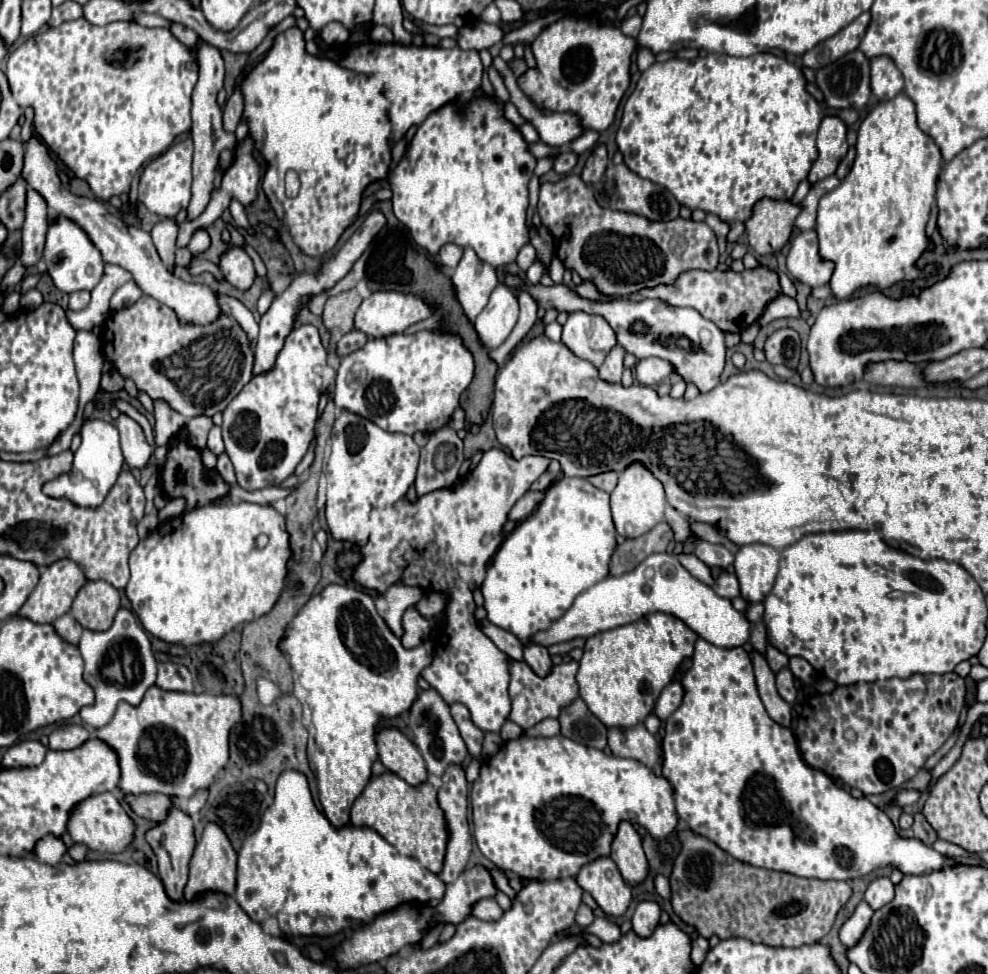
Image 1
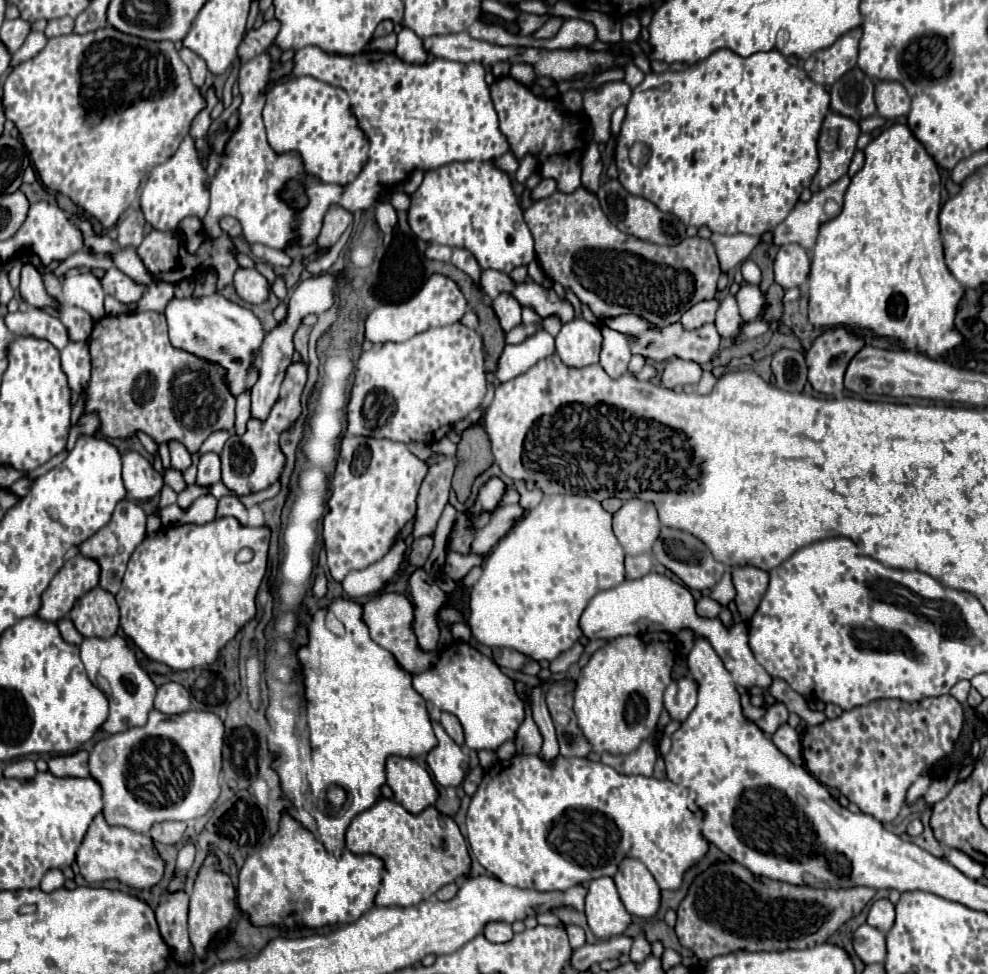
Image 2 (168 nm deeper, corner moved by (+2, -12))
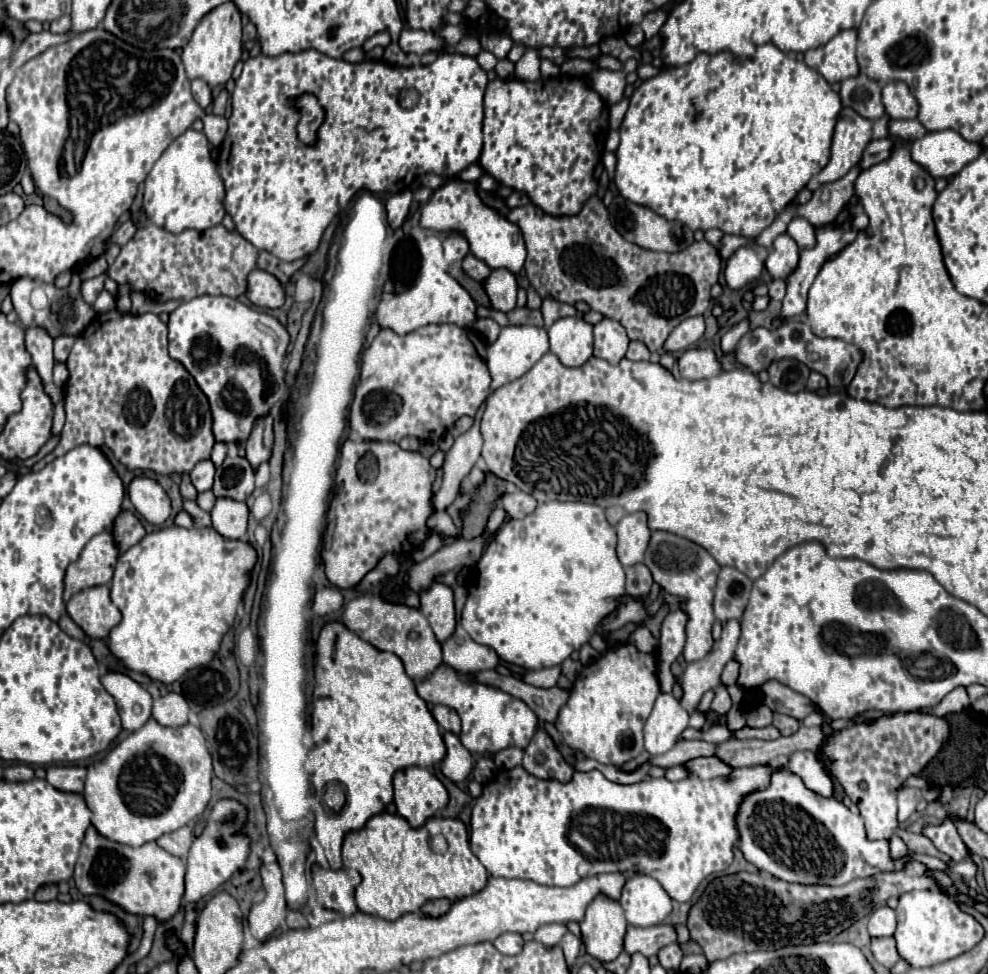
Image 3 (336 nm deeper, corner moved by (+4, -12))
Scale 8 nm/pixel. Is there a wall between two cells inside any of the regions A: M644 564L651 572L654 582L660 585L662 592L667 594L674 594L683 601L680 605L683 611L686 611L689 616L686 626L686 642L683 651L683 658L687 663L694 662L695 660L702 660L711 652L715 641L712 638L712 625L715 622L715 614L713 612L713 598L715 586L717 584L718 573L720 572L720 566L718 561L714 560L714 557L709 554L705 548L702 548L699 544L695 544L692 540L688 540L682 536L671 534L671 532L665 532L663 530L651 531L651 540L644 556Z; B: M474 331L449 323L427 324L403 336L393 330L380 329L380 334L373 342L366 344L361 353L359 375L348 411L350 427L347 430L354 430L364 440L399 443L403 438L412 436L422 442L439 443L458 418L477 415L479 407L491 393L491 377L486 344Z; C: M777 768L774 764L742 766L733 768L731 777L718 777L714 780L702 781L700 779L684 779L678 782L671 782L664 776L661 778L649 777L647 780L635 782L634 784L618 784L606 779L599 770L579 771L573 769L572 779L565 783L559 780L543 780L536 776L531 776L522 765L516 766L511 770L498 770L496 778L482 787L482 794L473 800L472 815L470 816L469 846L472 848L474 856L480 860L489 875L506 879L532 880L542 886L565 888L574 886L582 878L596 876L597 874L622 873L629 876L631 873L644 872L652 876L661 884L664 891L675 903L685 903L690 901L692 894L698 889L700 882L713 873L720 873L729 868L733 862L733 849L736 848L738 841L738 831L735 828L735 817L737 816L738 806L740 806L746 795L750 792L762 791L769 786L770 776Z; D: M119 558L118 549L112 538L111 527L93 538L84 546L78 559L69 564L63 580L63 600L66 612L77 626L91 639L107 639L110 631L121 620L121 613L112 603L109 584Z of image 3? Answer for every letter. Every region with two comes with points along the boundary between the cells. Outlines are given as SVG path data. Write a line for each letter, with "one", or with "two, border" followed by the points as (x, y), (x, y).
A: one
B: one
C: one
D: two, border (108, 585), (101, 584), (85, 587), (67, 601)

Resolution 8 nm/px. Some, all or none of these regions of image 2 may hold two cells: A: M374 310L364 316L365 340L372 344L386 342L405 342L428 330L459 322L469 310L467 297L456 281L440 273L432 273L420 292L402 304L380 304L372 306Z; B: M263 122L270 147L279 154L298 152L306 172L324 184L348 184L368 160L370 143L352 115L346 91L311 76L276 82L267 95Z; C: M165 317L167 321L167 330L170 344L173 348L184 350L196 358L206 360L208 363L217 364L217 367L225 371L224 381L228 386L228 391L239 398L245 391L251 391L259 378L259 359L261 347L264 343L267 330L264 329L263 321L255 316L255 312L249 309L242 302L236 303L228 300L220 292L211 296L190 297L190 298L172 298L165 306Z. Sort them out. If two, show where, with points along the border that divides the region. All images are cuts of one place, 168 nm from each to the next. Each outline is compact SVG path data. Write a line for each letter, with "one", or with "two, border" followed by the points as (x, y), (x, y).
A: one
B: one
C: one

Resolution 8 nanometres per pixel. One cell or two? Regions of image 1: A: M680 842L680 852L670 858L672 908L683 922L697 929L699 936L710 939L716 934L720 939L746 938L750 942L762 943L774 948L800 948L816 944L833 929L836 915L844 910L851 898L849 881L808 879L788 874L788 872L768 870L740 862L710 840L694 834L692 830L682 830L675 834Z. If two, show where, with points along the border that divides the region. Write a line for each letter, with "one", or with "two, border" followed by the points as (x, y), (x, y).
A: one

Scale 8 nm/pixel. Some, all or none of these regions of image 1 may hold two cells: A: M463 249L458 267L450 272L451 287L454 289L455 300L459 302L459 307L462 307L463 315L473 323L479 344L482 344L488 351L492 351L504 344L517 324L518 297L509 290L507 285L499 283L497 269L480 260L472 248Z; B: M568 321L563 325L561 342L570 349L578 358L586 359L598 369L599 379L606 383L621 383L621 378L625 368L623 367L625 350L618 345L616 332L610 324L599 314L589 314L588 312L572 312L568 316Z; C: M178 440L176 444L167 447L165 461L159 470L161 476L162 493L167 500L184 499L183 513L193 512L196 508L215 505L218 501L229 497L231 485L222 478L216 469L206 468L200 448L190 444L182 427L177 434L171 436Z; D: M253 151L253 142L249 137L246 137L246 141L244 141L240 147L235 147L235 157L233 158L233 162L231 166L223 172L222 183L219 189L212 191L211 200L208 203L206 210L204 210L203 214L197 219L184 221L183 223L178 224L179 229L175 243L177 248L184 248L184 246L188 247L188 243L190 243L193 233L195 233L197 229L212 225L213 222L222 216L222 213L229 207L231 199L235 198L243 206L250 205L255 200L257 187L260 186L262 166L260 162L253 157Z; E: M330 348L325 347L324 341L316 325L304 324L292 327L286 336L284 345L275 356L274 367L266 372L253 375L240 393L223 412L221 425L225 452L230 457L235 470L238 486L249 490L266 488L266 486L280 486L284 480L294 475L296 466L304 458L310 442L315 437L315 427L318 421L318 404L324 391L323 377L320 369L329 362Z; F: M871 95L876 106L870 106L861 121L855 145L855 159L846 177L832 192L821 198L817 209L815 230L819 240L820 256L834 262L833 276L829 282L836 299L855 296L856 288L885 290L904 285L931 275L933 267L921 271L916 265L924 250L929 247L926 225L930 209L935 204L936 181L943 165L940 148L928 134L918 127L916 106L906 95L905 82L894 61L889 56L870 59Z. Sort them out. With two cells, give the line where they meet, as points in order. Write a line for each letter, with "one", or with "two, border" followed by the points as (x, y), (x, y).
A: two, border (500, 284), (491, 292), (486, 305), (477, 314), (473, 322)
B: two, border (617, 345), (605, 356), (599, 369)
C: one
D: one
E: one
F: two, border (903, 90), (890, 99), (876, 101)

